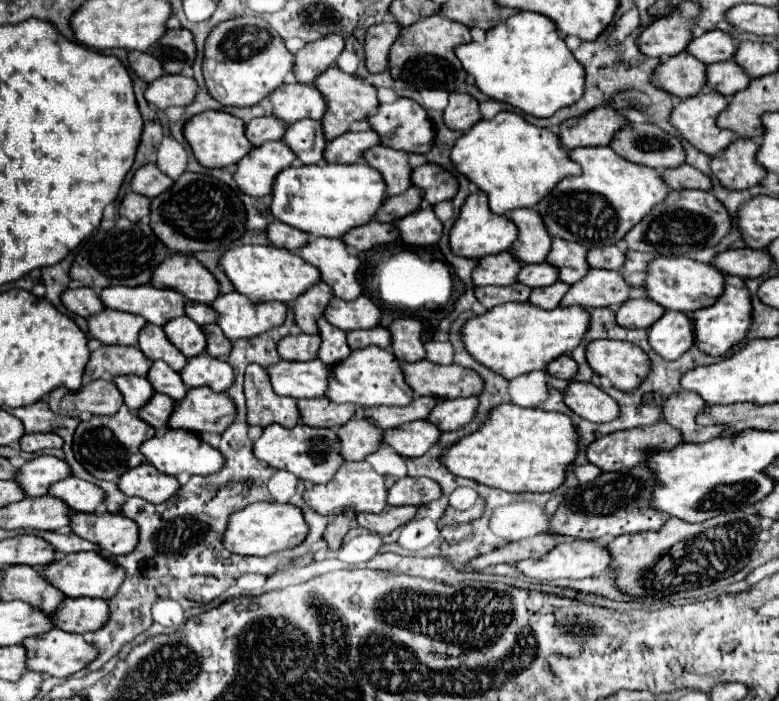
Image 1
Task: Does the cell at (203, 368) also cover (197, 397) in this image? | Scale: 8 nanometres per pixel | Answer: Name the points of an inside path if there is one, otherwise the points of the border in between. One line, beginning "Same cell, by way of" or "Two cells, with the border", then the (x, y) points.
Two cells, with the border (188, 388), (208, 387), (210, 390), (213, 390), (214, 392), (226, 393)

